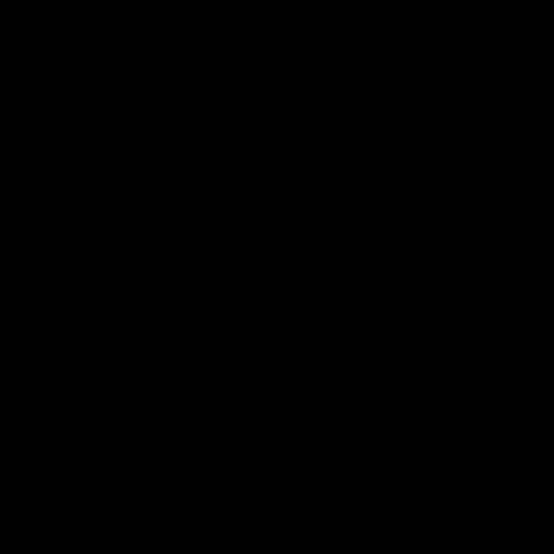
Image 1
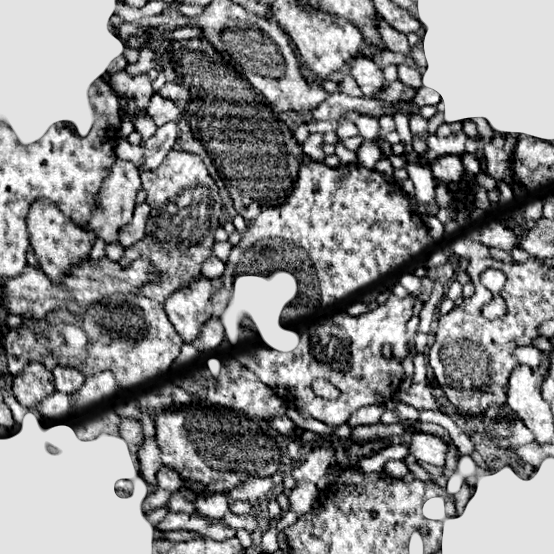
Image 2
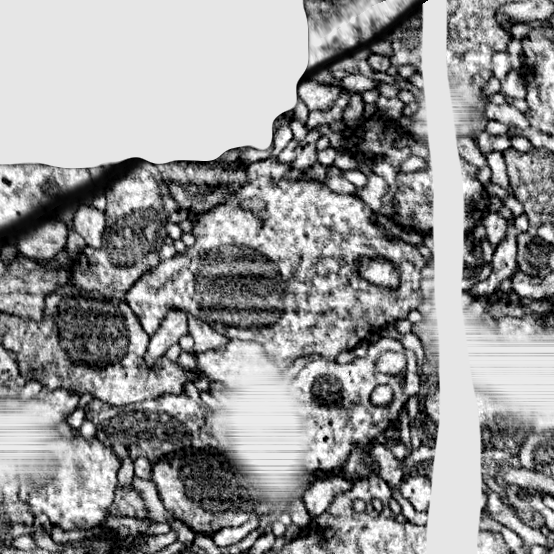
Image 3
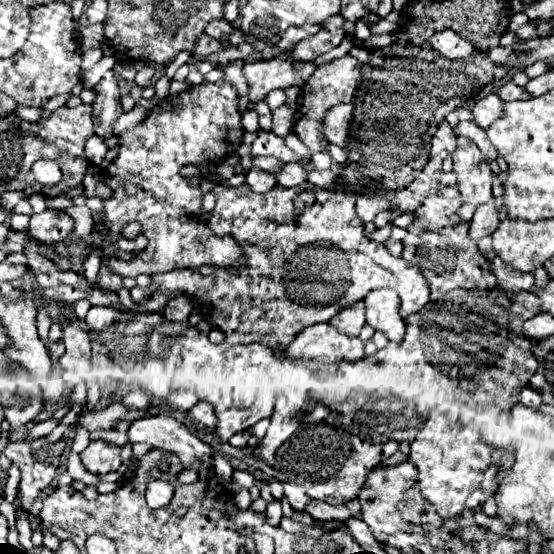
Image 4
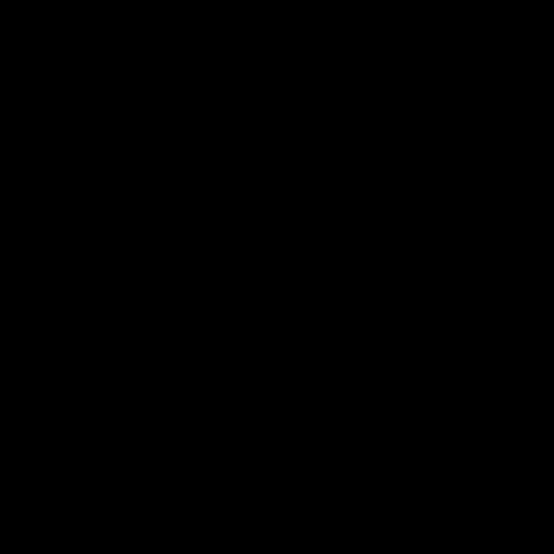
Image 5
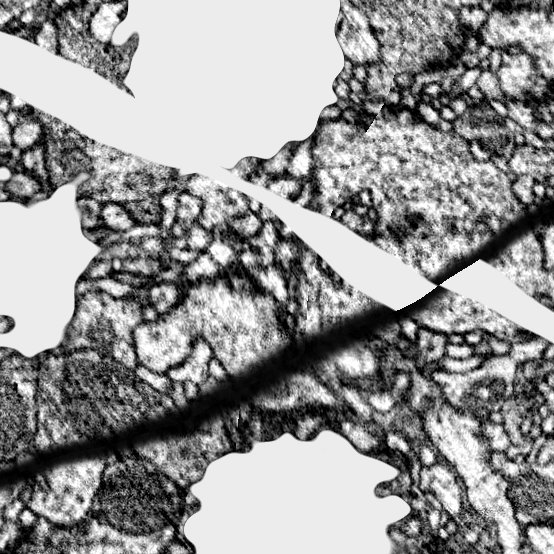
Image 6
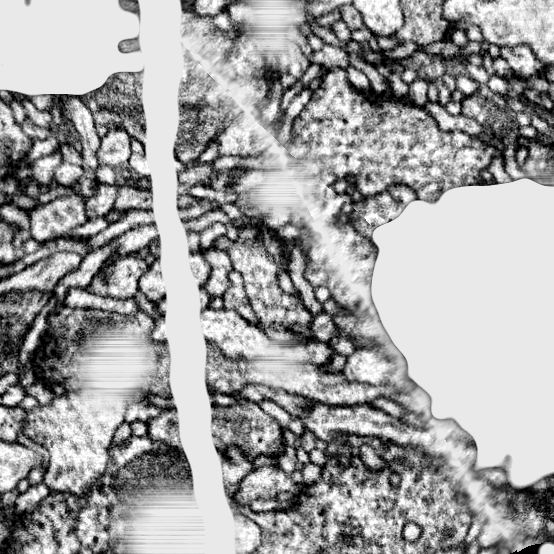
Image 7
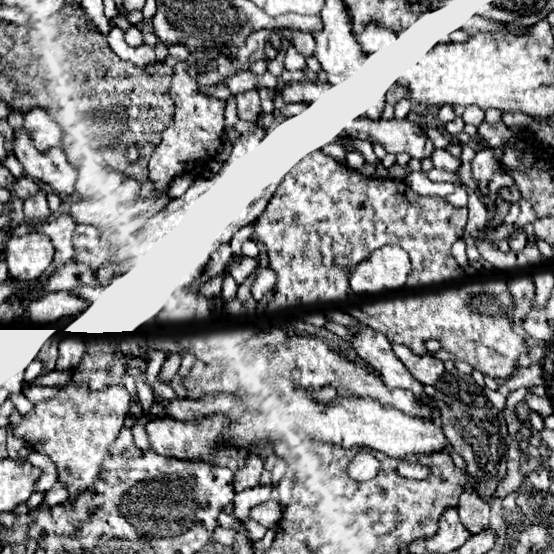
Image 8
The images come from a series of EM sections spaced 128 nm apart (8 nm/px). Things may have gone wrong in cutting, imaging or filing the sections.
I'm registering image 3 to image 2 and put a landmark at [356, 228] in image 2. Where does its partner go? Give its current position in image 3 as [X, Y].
[324, 234]

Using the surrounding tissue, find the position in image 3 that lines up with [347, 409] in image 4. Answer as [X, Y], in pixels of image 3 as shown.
[184, 425]

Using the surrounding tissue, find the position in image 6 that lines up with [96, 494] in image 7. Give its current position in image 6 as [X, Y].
[82, 514]

